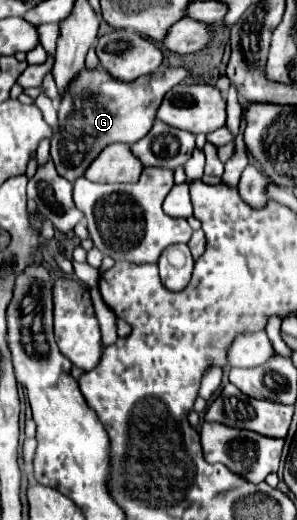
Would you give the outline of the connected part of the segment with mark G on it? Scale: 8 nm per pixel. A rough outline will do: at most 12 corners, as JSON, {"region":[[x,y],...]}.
{"region":[[84,68],[60,96],[50,156],[66,180],[134,144],[190,72],[122,82]]}

